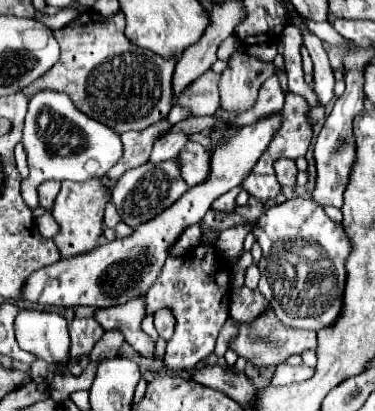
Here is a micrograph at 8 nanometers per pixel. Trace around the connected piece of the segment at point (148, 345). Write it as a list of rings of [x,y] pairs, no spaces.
[[[133,298],[123,306],[109,306],[95,310],[93,316],[103,330],[117,330],[125,336],[125,342],[137,350],[141,356],[153,358],[155,344],[151,338],[141,330],[141,320],[145,318],[145,302],[143,298]]]

